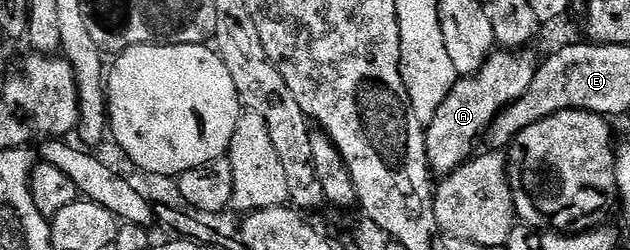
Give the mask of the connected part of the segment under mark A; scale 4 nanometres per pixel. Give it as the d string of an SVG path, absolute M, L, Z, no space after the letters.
M495 50L487 58L484 66L474 76L464 76L455 80L448 98L440 102L440 110L436 110L436 118L425 125L426 157L430 163L431 173L445 178L455 172L460 165L475 155L474 147L478 139L485 137L490 131L490 125L497 116L508 107L515 104L528 86L532 86L534 76L538 73L539 61L534 60L530 50Z

